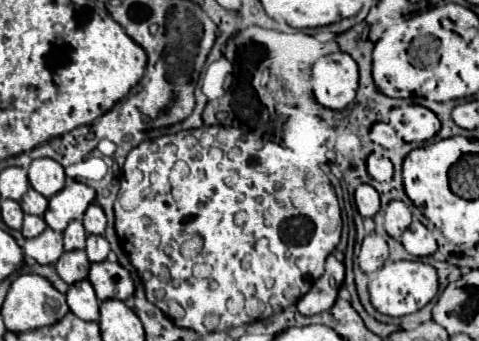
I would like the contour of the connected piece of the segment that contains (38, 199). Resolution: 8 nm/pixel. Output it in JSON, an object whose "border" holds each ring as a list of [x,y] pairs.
{"border":[[[28,189],[28,193],[24,195],[24,199],[20,203],[22,203],[22,209],[32,215],[42,215],[46,209],[46,197],[36,193],[34,189]]]}

